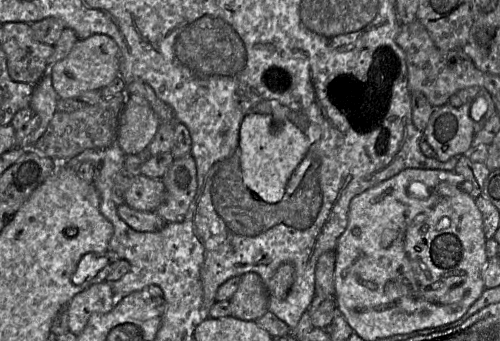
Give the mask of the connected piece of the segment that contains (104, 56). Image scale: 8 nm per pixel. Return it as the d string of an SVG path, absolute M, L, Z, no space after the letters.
M94 34L78 40L70 53L49 68L52 85L59 99L77 99L86 91L100 91L119 76L120 51L109 36Z

